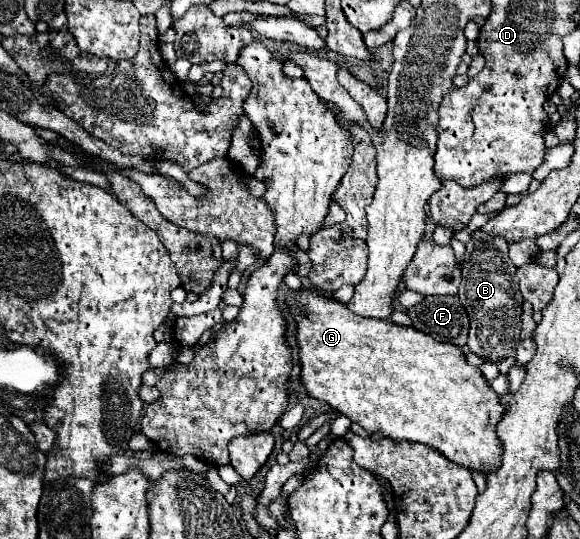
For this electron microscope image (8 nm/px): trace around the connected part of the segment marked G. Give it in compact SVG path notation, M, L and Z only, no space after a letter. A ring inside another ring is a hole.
M298 290L296 296L294 296L294 306L288 306L290 314L294 316L296 320L296 340L298 340L298 354L300 354L300 382L302 386L306 388L306 394L316 398L316 400L322 400L326 402L332 410L348 416L352 422L360 424L368 434L374 434L374 432L382 432L384 436L388 438L394 438L394 440L410 440L410 442L420 442L420 444L428 444L432 448L436 448L438 452L442 452L448 460L460 464L460 466L466 466L470 470L482 470L482 472L490 472L492 468L496 468L498 460L500 460L500 440L496 436L496 424L500 422L502 414L506 412L506 408L498 402L498 394L488 388L488 382L484 380L484 376L480 374L480 370L472 364L468 364L464 360L464 354L460 348L452 346L452 344L442 344L442 342L436 342L434 338L414 330L412 326L398 326L390 320L376 320L376 318L360 318L356 316L354 312L350 312L346 308L346 304L334 300L334 298L328 298L328 296L322 296L318 294L316 290Z

